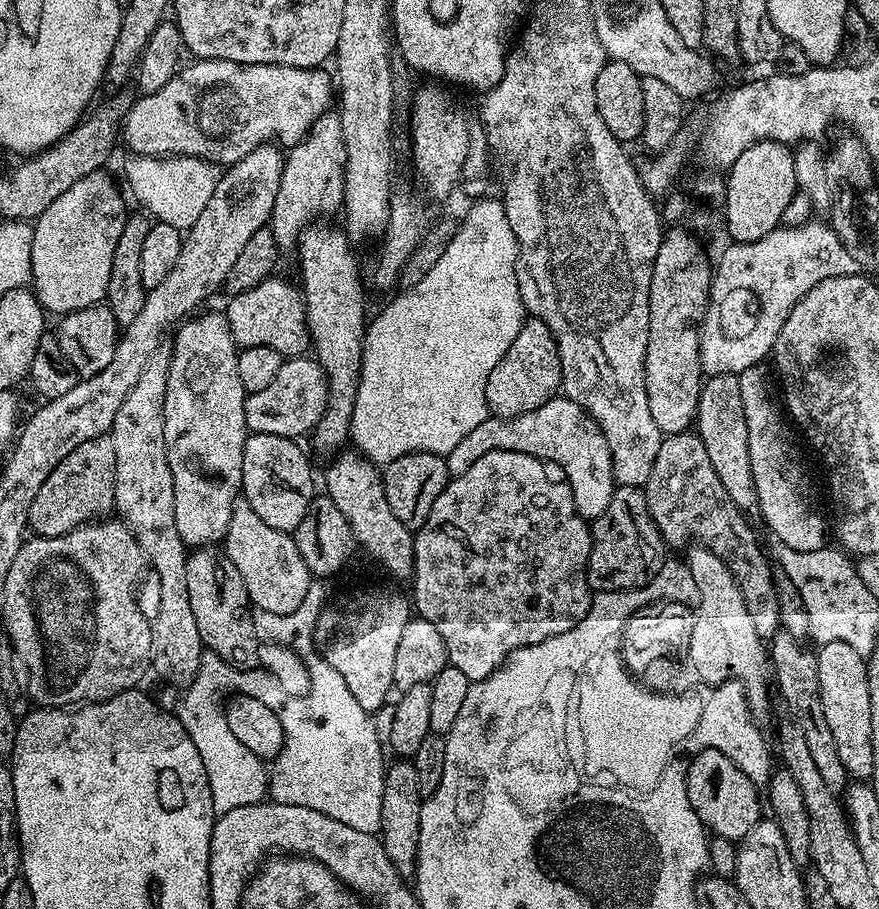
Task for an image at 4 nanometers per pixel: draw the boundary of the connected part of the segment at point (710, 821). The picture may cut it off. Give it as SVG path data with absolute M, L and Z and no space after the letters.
M702 749L693 756L688 768L688 797L694 814L712 836L739 842L762 818L762 796L758 788L725 754L716 749Z

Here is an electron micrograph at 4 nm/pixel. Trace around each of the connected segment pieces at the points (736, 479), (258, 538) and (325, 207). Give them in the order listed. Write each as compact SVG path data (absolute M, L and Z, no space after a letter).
M709 376L700 385L695 431L705 443L715 473L722 480L730 498L745 514L757 511L754 474L750 470L750 446L746 434L746 414L742 406L739 376Z
M243 498L237 499L234 510L230 514L230 526L223 538L222 550L228 555L230 562L238 566L238 574L242 574L242 582L246 582L246 594L253 609L286 618L294 610L305 607L307 600L304 599L308 596L310 573L306 562L302 562L302 554L298 554L295 539L287 532L274 530L274 526L266 526L266 522L258 518L256 511Z
M336 114L319 116L308 131L306 139L287 149L284 158L282 182L278 186L278 198L274 198L270 221L280 249L295 249L309 226L328 218L331 212L341 211L345 178L346 142L342 136L340 117Z

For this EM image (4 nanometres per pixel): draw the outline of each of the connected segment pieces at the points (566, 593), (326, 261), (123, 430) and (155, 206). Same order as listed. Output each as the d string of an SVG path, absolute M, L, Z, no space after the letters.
M494 450L483 458L478 458L470 470L461 476L453 476L449 479L448 485L438 494L434 506L430 509L430 518L414 532L414 566L410 577L412 592L410 600L414 605L414 612L417 617L430 626L438 629L438 634L446 642L446 654L449 665L462 674L466 674L469 682L484 680L495 668L499 668L508 659L514 650L525 648L538 642L546 642L546 638L554 638L558 634L566 634L586 614L592 605L594 595L593 585L588 579L588 559L590 558L590 546L592 545L592 530L589 521L578 514L572 497L572 487L563 479L552 480L547 472L545 461L531 456L525 452L511 452L510 450Z
M324 222L313 227L298 248L301 258L299 283L302 285L304 313L308 319L310 348L328 380L328 405L310 433L311 451L321 452L325 458L337 455L349 443L354 398L360 381L366 315L360 264L352 247L353 241L343 227L331 228L328 222Z
M161 346L150 362L146 362L138 382L134 382L134 390L126 394L126 402L122 402L118 414L114 414L110 435L114 442L116 467L114 512L134 534L138 546L144 551L145 561L156 571L156 584L160 587L156 620L154 616L151 621L150 668L172 684L187 686L201 671L199 658L205 647L198 634L198 622L194 622L194 610L190 610L190 590L186 590L188 552L178 534L178 526L174 526L174 482L164 445L164 399L171 361L171 351Z
M133 155L132 161L124 168L124 176L128 179L128 188L136 195L143 211L149 217L155 218L166 226L174 226L187 230L198 222L198 214L206 210L206 202L210 202L210 194L214 194L214 186L218 179L218 172L207 160L199 160L196 156L138 156Z

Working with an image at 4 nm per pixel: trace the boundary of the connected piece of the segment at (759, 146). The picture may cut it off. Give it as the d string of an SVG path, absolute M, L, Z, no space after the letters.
M763 140L750 146L750 150L742 150L742 155L726 172L722 215L731 239L737 244L758 242L781 227L782 213L786 206L790 206L790 198L794 198L796 191L794 152L789 145L777 140Z

